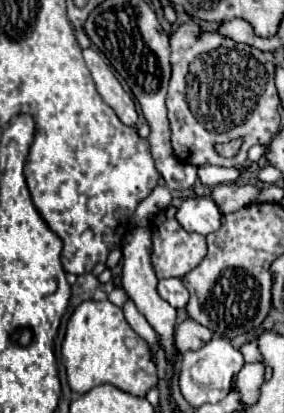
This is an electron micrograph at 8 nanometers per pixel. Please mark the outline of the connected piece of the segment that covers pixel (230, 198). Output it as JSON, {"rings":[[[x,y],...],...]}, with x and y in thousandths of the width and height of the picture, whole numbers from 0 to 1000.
{"rings":[[[764,446],[743,465],[743,479],[757,484],[757,494],[771,499],[771,508],[785,518],[799,513],[827,513],[849,508],[856,499],[884,494],[905,479],[912,460],[898,450],[849,450],[849,446]]]}

